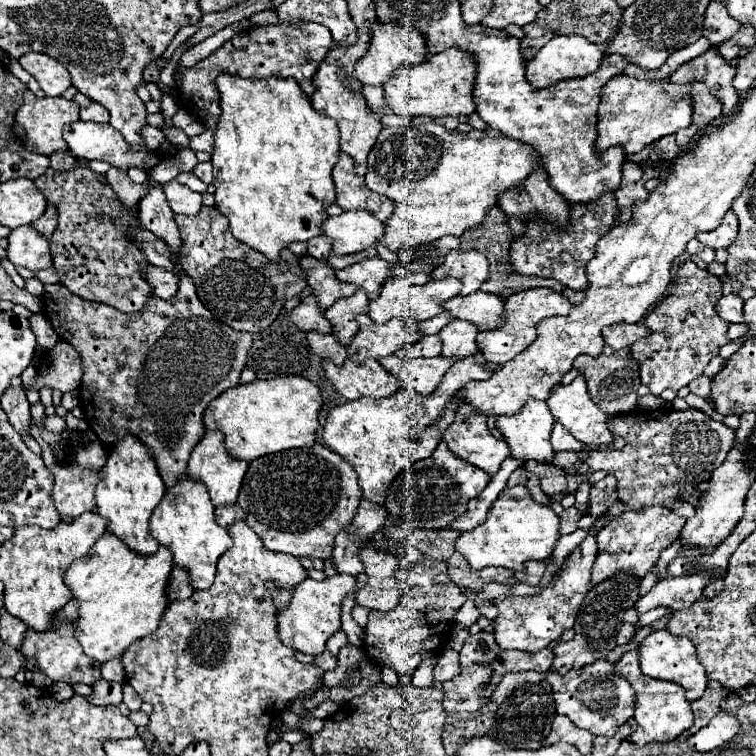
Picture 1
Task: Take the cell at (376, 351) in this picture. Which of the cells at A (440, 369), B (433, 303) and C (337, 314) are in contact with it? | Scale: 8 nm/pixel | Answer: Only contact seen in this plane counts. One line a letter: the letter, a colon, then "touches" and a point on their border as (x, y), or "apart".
A: touches (386, 356)
B: touches (391, 318)
C: touches (358, 329)

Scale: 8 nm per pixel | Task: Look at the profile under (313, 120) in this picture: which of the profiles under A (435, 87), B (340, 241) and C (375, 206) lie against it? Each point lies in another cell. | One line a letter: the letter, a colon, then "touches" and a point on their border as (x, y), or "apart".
A: apart
B: touches (322, 224)
C: touches (332, 177)

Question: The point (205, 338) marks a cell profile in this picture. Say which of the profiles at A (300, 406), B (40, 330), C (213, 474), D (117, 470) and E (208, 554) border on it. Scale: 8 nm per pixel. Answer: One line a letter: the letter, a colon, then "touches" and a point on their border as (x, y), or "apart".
A: touches (213, 400)
B: touches (50, 325)
C: touches (192, 449)
D: touches (146, 446)
E: touches (177, 479)

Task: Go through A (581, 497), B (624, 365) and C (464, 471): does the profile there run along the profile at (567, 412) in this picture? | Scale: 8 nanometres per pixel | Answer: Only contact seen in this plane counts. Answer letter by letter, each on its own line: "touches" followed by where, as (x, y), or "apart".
A: apart
B: touches (591, 398)
C: apart

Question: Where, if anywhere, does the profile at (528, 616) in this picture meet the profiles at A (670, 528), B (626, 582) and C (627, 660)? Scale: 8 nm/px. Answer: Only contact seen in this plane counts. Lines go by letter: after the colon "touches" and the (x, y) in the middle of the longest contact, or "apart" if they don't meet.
A: touches (597, 550)
B: touches (580, 607)
C: apart

